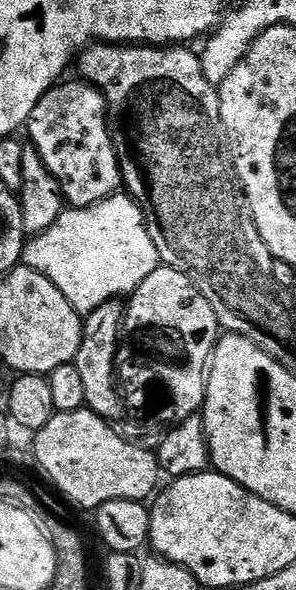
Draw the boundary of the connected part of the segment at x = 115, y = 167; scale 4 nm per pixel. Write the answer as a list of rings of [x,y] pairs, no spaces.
[[[82,79],[74,80],[56,83],[40,99],[33,107],[25,133],[31,136],[30,144],[38,150],[45,167],[59,181],[66,204],[84,209],[120,192],[123,172],[115,150],[113,121],[102,91]]]

